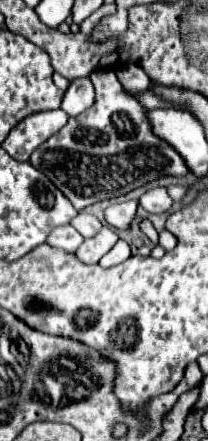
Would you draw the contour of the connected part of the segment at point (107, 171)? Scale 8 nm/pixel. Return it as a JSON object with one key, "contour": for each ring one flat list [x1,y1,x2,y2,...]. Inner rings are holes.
{"contour":[[98,69,89,78,97,95,93,107,85,111,85,117,71,117,59,133,49,137,49,141,33,153,31,159,33,167,47,175,77,211,97,201,121,197,149,181,183,177,189,173,185,159,153,133,147,111,123,89,115,71]]}

